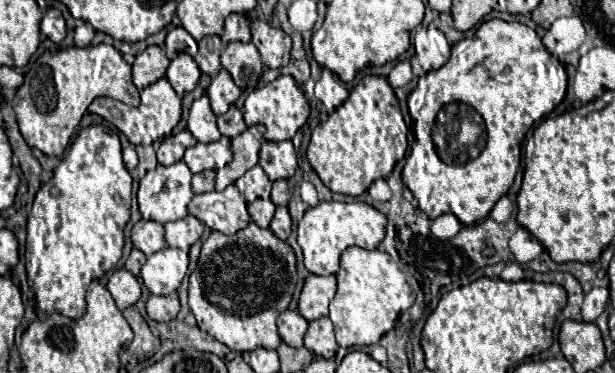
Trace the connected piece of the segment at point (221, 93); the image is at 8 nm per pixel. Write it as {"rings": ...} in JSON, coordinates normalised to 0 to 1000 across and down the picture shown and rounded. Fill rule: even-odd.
{"rings":[[[359,185],[353,206],[346,206],[337,239],[337,260],[343,265],[343,292],[350,308],[369,303],[369,292],[389,265],[389,255],[392,255],[389,233],[379,223],[376,201],[366,185]]]}

